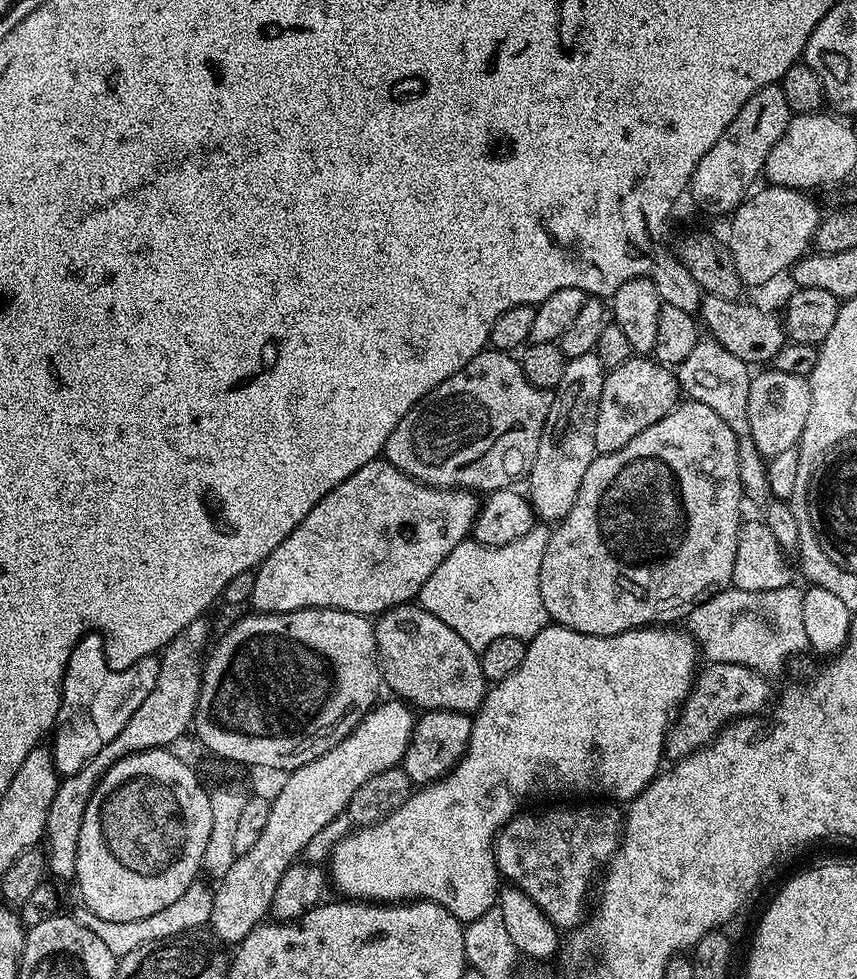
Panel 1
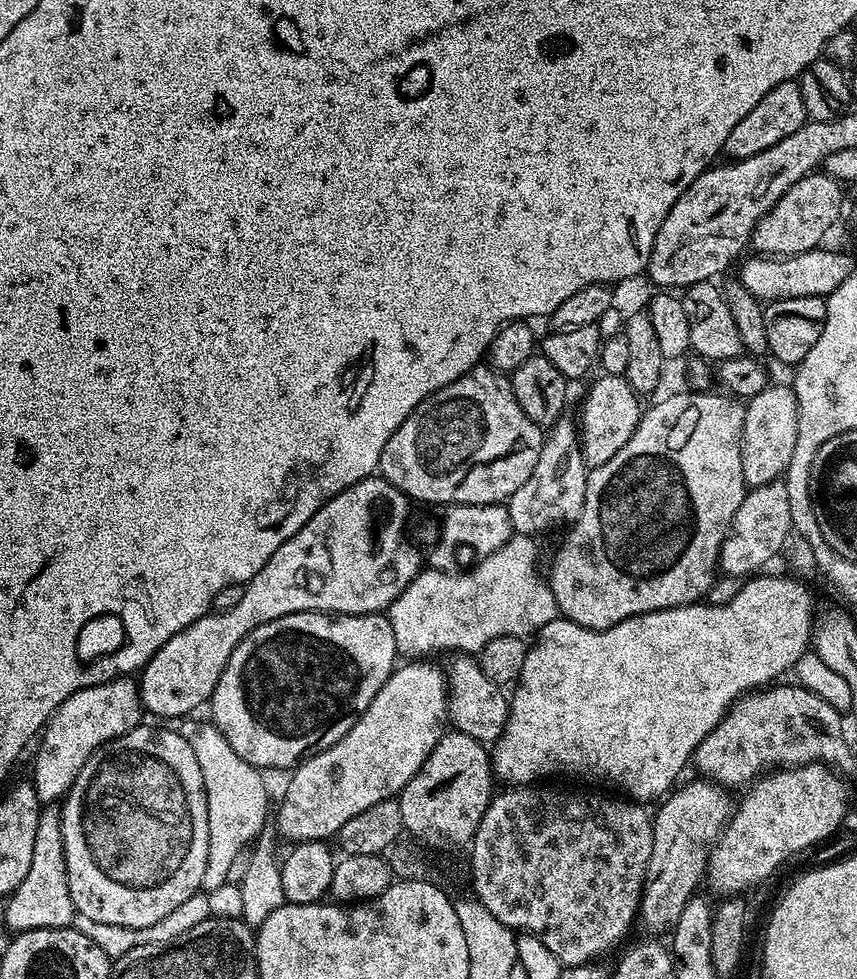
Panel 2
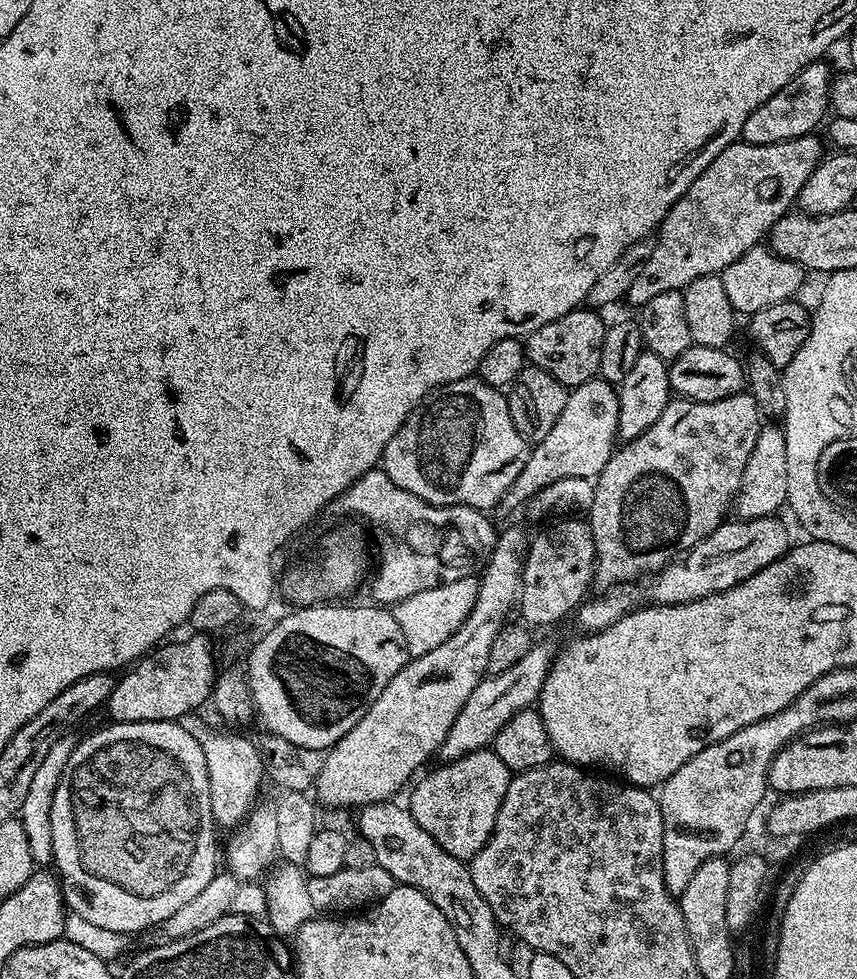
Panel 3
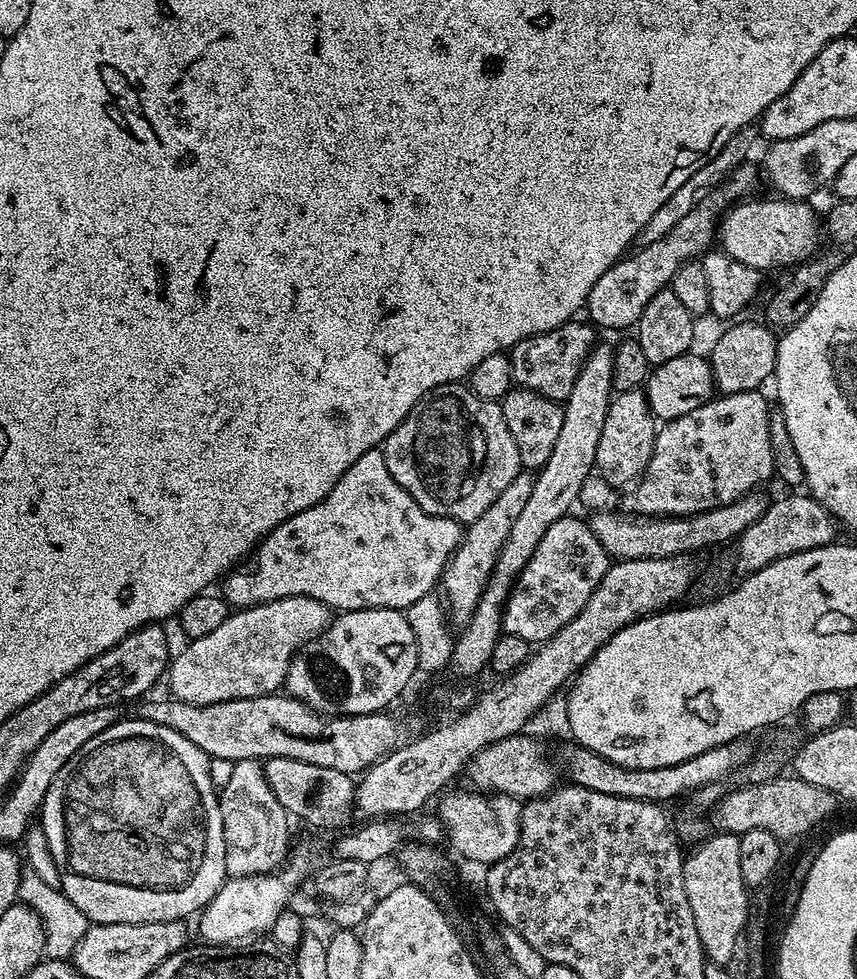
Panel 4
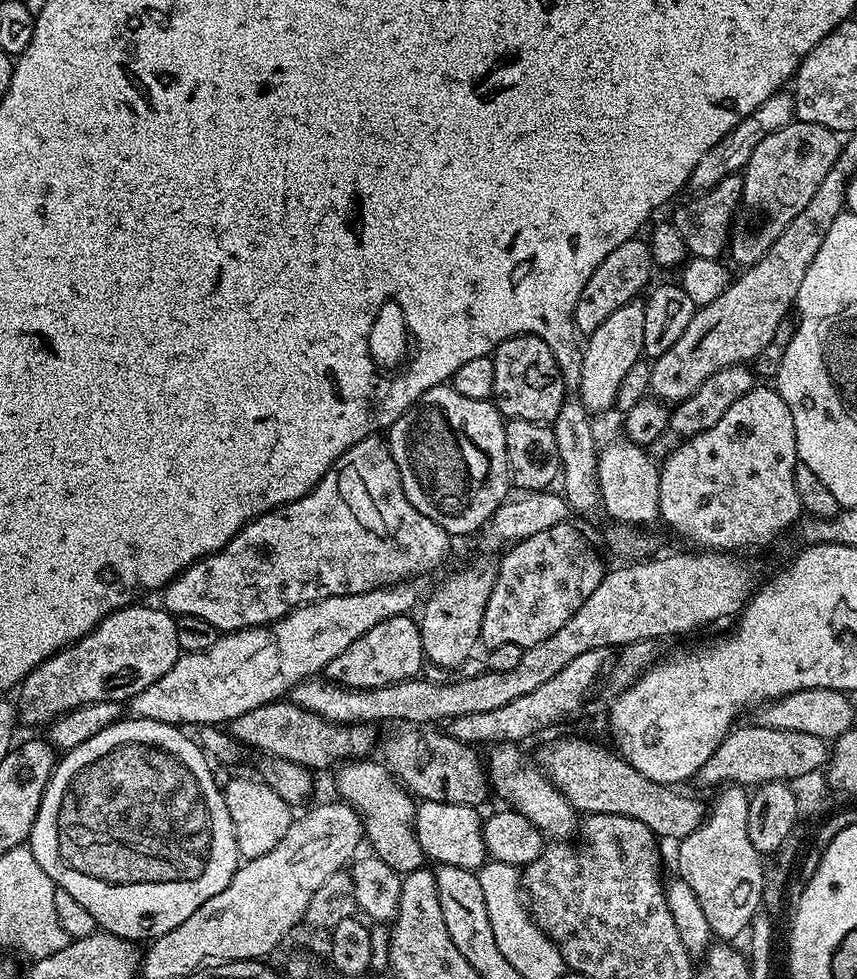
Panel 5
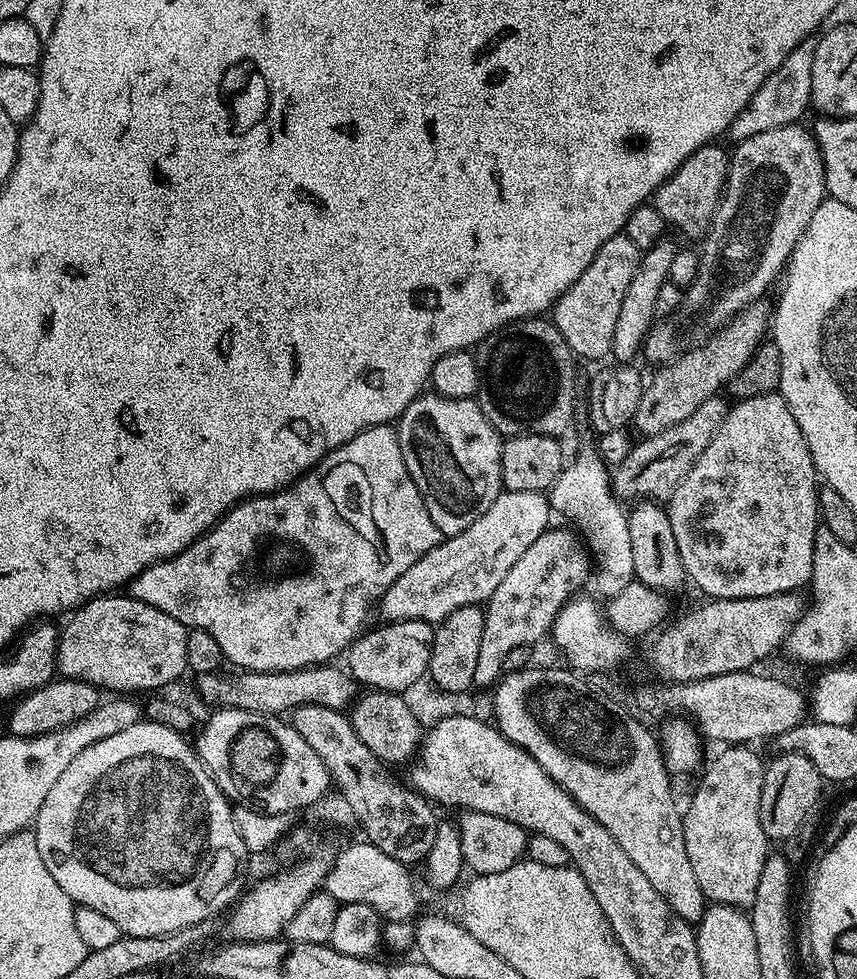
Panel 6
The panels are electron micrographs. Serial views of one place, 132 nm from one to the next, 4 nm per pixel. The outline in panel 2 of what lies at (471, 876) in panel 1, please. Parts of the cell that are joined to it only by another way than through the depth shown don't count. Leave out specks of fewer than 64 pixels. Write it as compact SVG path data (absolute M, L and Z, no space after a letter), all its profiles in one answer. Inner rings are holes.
M756 574L745 579L744 584L725 604L708 604L697 602L683 604L677 608L667 608L657 612L647 612L634 618L626 618L606 630L590 630L578 626L572 620L557 618L542 628L531 641L526 663L522 666L520 679L515 681L510 692L508 706L508 722L504 725L504 733L495 740L490 748L492 774L504 786L532 786L543 776L581 776L584 780L593 780L593 785L604 790L615 790L627 799L637 802L659 801L665 794L673 791L674 785L681 779L680 771L689 767L692 754L698 742L722 722L728 707L746 692L755 692L773 682L779 681L784 671L795 669L797 662L809 651L812 639L812 592L803 584L803 579L795 575L764 576Z

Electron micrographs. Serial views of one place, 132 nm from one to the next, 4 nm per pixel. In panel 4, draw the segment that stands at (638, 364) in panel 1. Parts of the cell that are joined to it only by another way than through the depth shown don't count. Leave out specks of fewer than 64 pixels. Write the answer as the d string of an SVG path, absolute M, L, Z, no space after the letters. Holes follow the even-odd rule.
M521 471L514 482L510 482L510 486L506 486L506 490L502 490L502 494L498 494L498 498L494 498L494 502L490 502L490 506L486 506L486 510L482 510L482 514L478 514L478 518L474 518L474 522L463 529L460 545L444 568L442 577L442 596L453 625L463 626L470 622L482 598L482 590L486 590L486 582L494 570L498 554L509 537L515 520L520 517L522 506L526 506L526 498L530 498L533 479L531 471Z

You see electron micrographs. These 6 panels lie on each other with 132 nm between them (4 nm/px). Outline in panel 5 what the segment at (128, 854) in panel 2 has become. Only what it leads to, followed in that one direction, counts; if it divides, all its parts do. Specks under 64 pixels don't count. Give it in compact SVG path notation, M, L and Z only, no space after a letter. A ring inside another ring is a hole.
M122 718L117 724L111 724L106 726L106 730L101 730L99 734L94 734L94 738L89 738L87 742L82 742L82 746L74 746L73 748L67 749L59 757L56 769L52 772L52 777L50 782L46 786L46 790L42 794L42 806L38 810L38 818L34 818L34 826L32 827L32 832L28 836L27 843L32 849L34 858L38 858L38 866L42 866L42 870L46 870L46 874L52 883L56 885L57 888L66 890L66 894L70 894L71 897L79 903L79 905L84 906L86 910L93 915L97 925L103 931L108 932L110 935L120 936L124 940L130 940L133 942L141 942L140 940L152 940L148 942L156 942L159 936L164 936L167 932L172 932L175 930L183 929L186 918L190 918L194 914L194 910L198 910L198 906L208 903L210 898L214 898L214 894L222 894L222 890L226 890L226 886L230 882L230 878L234 878L236 869L240 867L242 863L242 857L239 852L239 844L236 841L234 822L231 821L230 811L228 811L226 802L224 801L224 793L222 791L221 785L214 782L212 777L213 765L210 763L209 757L205 755L203 749L197 743L195 739L190 735L187 736L186 733L180 732L181 730L175 724L163 724L162 722L154 722L153 720L141 720L139 718Z

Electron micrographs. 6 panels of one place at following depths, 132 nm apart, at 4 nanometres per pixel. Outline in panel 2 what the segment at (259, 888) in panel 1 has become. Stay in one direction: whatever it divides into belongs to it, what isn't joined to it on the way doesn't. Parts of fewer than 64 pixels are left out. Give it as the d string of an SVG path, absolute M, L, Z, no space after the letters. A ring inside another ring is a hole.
M404 662L393 671L391 678L374 694L374 702L350 726L350 730L334 746L314 754L302 764L297 764L288 780L288 789L284 792L284 801L280 809L275 809L274 823L279 835L288 842L302 840L327 841L328 836L335 837L362 810L370 810L383 800L399 797L401 790L418 774L422 762L434 750L434 746L446 731L448 720L448 681L443 667L435 668L423 662Z

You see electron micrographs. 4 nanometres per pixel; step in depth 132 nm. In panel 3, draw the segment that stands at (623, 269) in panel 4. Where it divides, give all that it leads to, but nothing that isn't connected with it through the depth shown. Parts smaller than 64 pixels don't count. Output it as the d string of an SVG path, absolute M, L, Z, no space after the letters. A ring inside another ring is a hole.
M809 134L799 136L786 142L773 144L746 144L737 142L726 146L694 182L670 206L666 218L661 222L654 239L656 245L650 254L646 266L642 266L642 274L630 285L626 297L627 303L639 306L650 302L658 294L666 294L666 290L683 289L694 278L699 276L715 276L724 271L730 262L738 262L746 250L757 247L771 232L773 226L783 216L788 215L790 209L796 204L796 196L806 186L806 178L816 169L826 149L820 145L819 135Z

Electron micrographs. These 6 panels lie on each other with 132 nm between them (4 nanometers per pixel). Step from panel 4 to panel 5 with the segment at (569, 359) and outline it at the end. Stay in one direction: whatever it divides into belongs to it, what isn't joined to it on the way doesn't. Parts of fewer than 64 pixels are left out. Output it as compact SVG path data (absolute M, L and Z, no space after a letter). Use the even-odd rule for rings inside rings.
M511 336L497 346L491 357L494 362L492 400L501 416L508 420L529 420L539 424L555 420L566 399L566 377L543 338Z

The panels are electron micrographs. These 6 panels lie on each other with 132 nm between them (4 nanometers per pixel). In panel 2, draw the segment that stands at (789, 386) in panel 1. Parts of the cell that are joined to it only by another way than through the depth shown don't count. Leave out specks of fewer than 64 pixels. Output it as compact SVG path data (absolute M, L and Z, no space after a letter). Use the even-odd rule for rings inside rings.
M769 383L758 394L747 397L744 404L742 430L742 474L748 488L766 486L766 482L781 479L790 466L794 445L798 439L798 402L787 383Z

